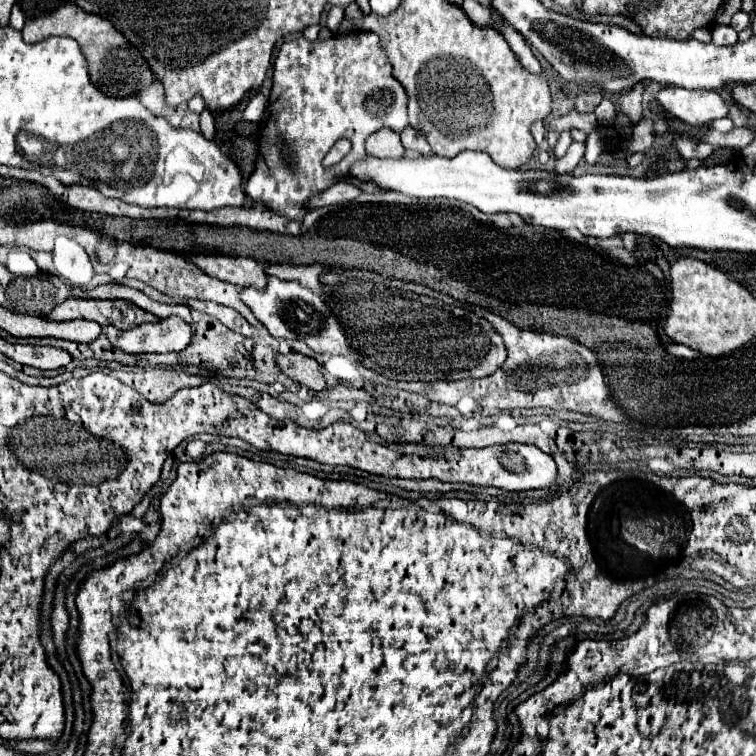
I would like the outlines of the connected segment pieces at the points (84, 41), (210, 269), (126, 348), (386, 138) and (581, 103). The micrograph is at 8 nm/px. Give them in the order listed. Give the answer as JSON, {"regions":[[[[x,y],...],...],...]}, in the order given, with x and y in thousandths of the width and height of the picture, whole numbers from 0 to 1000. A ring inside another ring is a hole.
{"regions":[[[[86,5],[78,13],[62,19],[62,21],[36,26],[28,45],[30,45],[30,53],[38,56],[38,58],[54,56],[54,53],[60,53],[65,48],[99,50],[104,56],[107,66],[110,66],[112,79],[115,79],[115,93],[118,93],[120,111],[128,114],[128,119],[136,122],[139,127],[160,127],[160,130],[179,127],[205,106],[197,87],[187,77],[184,66],[179,61],[173,61],[163,50],[163,45],[149,37],[149,32],[144,26],[139,26],[139,24],[134,24],[128,19],[118,19],[118,16],[107,13],[99,5]]],[[[250,339],[253,347],[258,347],[266,357],[271,357],[274,362],[279,362],[282,368],[292,368],[303,376],[311,376],[311,378],[319,378],[319,381],[329,381],[335,378],[337,384],[351,384],[353,381],[353,360],[351,354],[337,347],[335,341],[306,341],[306,339]]],[[[218,421],[208,429],[187,429],[173,437],[142,431],[144,452],[168,468],[239,466],[250,458],[255,431],[239,421]]],[[[504,172],[488,180],[485,206],[493,209],[533,209],[536,196],[530,193],[528,177],[520,172]]],[[[782,119],[782,122],[771,122],[761,130],[761,146],[766,151],[774,151],[774,148],[784,148],[790,143],[790,138],[795,135],[795,122],[792,119]]]]}

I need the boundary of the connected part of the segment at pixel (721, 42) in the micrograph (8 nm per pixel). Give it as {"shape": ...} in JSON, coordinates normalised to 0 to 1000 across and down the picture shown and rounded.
{"shape":[[[946,32],[940,37],[940,45],[943,45],[946,61],[964,61],[964,58],[975,56],[975,42],[967,34],[959,34],[959,32]]]}

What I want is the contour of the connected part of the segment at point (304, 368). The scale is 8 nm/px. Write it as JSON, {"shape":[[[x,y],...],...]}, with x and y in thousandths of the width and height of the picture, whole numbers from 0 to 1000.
{"shape":[[[385,466],[385,468],[369,468],[366,471],[366,484],[372,487],[372,492],[377,492],[382,500],[388,500],[390,505],[406,511],[409,516],[425,519],[430,513],[430,500],[422,489],[419,476]]]}

